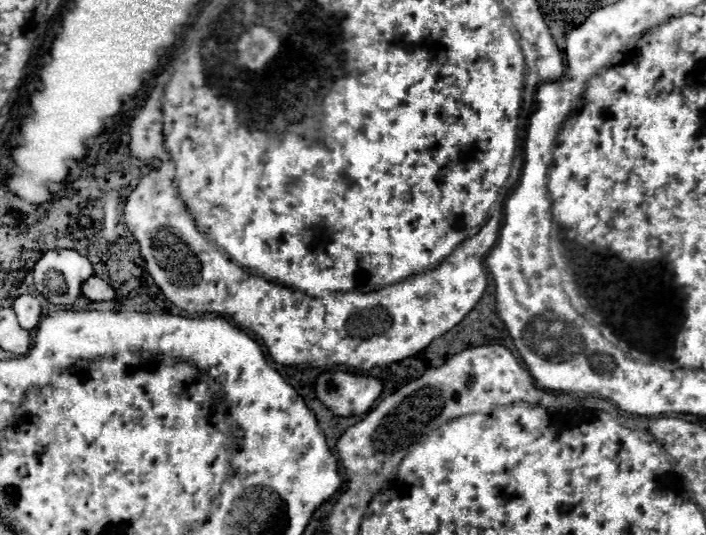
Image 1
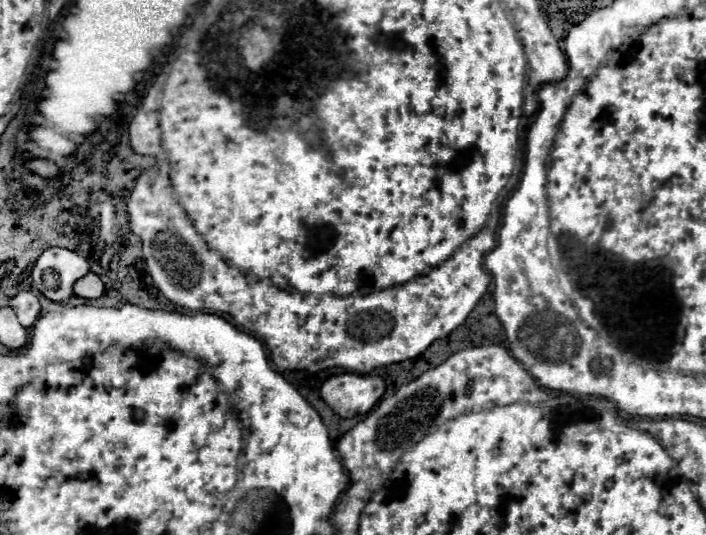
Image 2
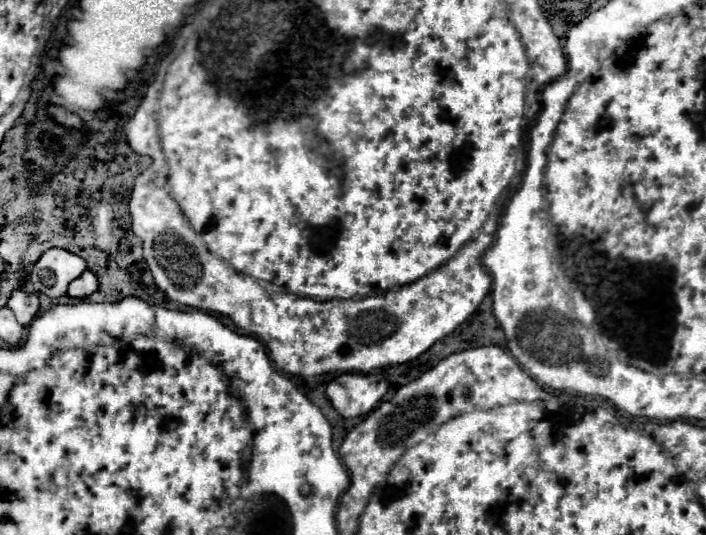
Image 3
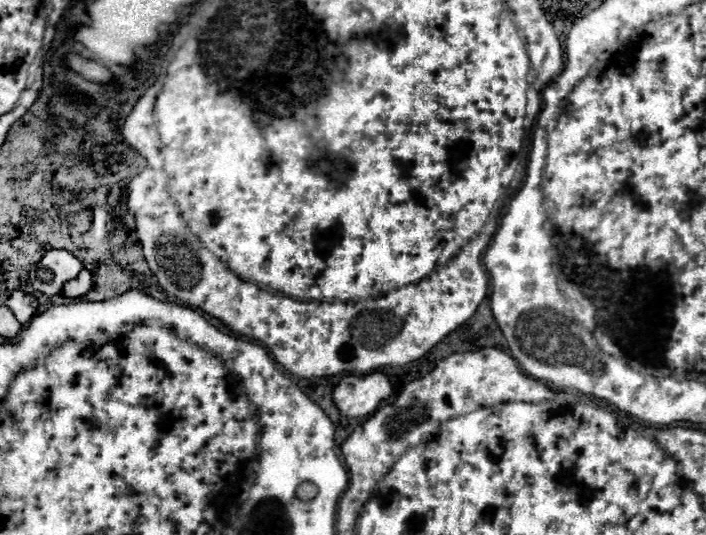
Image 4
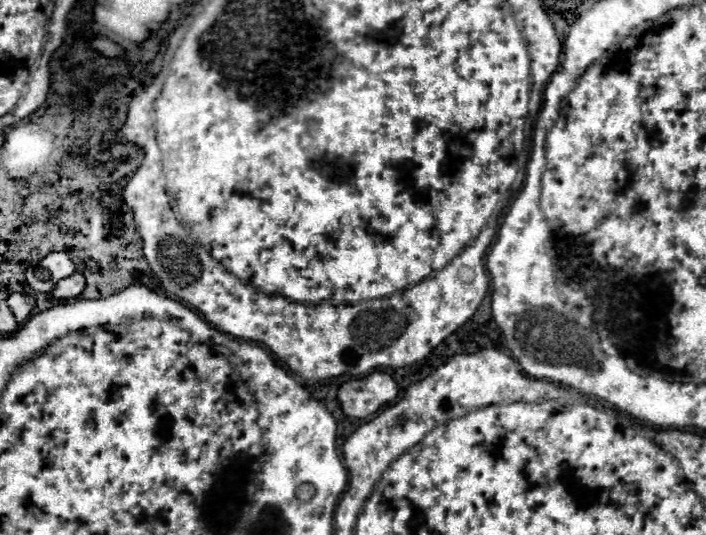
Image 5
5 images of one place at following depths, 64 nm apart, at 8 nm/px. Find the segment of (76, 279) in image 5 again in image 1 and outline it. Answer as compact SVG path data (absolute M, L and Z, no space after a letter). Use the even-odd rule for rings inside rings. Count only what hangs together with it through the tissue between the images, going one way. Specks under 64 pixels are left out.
M96 276L86 280L86 284L82 286L82 292L84 292L86 298L96 300L96 302L100 302L100 300L116 300L114 288L110 284L106 284L104 280L96 278Z

